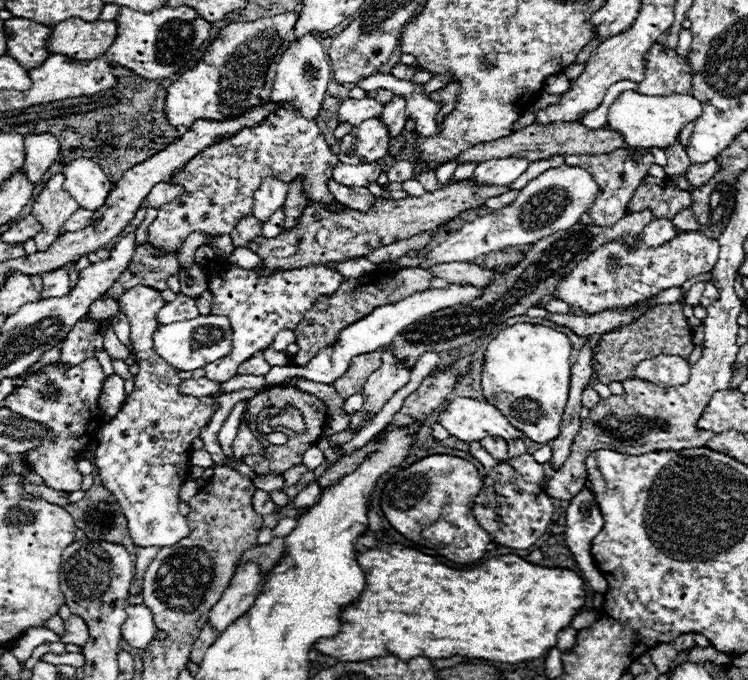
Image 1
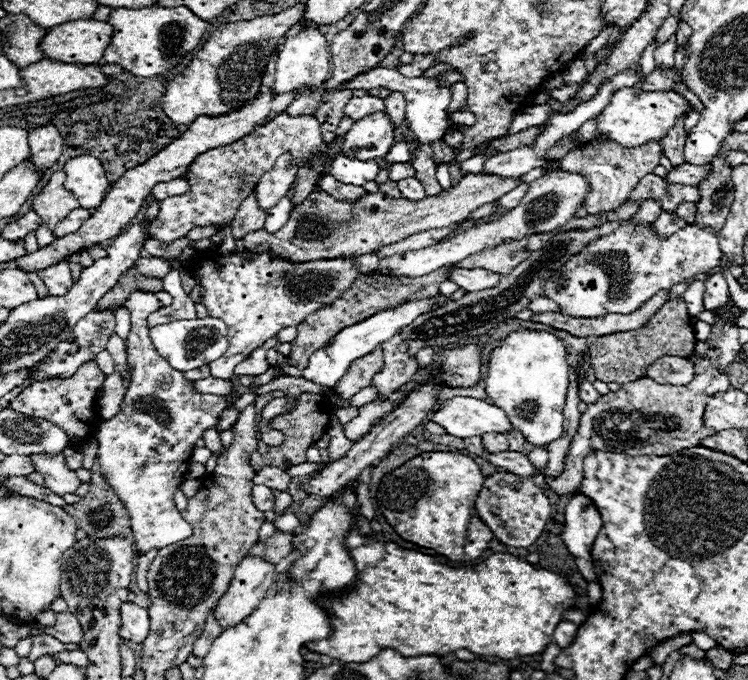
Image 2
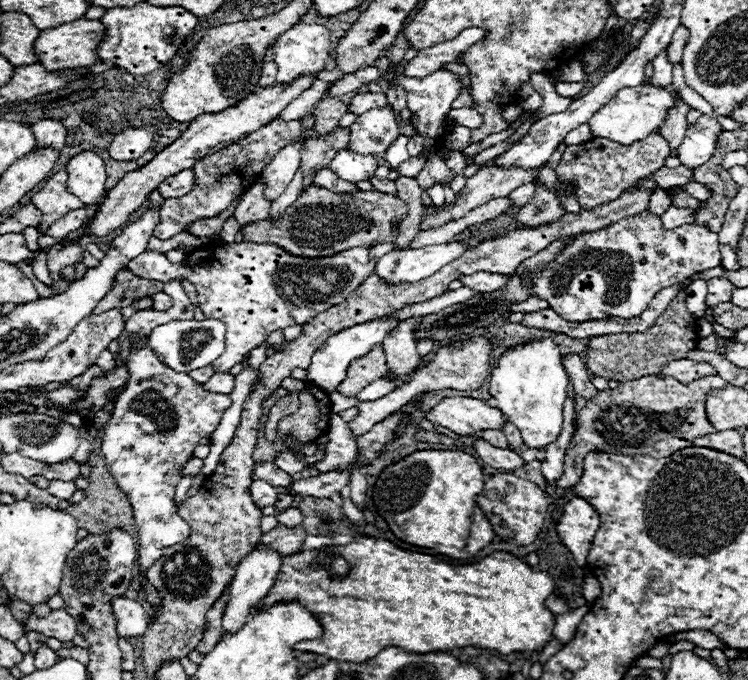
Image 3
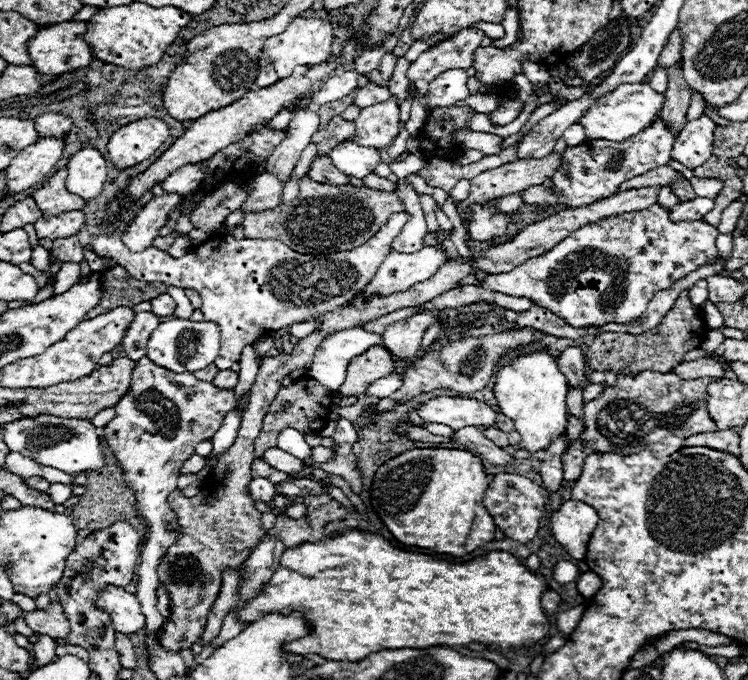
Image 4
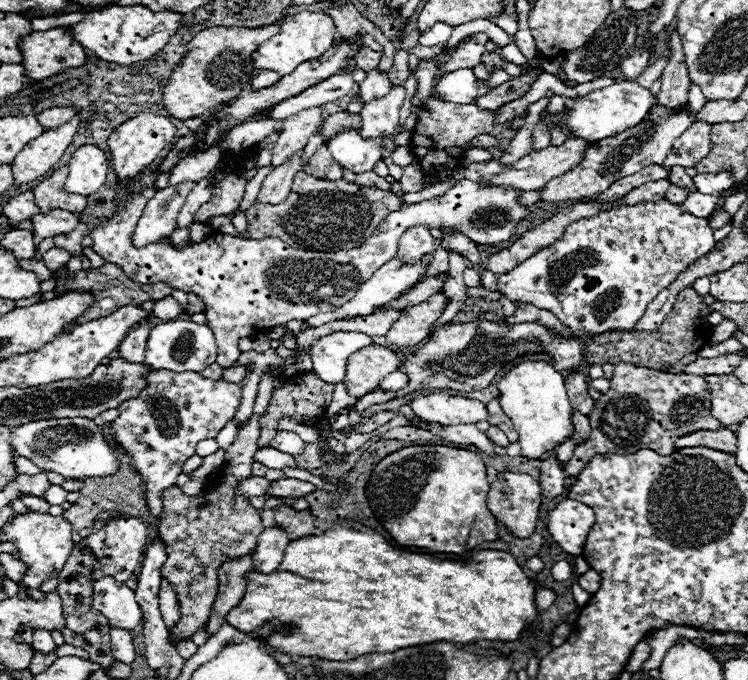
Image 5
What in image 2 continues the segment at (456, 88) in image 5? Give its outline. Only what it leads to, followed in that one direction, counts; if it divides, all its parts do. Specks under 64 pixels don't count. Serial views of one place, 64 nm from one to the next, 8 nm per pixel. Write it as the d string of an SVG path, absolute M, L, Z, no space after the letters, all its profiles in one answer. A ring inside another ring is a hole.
M372 68L370 72L362 72L362 76L354 78L354 80L346 80L346 84L340 84L340 90L358 90L358 88L364 88L364 90L370 90L370 88L378 88L378 86L384 86L392 92L402 92L406 102L408 102L408 124L410 128L414 130L416 134L416 140L422 142L422 144L430 144L430 142L436 142L440 140L446 130L448 130L448 120L446 120L446 108L452 100L452 92L450 92L450 86L440 86L436 78L406 78L406 76L400 76L398 68Z

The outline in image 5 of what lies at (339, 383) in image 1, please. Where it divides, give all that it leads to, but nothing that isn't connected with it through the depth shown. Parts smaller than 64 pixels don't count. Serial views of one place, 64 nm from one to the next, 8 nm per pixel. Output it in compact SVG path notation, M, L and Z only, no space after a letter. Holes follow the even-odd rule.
M370 344L348 360L346 368L346 390L354 398L362 398L364 394L378 388L378 384L392 372L396 372L400 366L400 358L394 350Z

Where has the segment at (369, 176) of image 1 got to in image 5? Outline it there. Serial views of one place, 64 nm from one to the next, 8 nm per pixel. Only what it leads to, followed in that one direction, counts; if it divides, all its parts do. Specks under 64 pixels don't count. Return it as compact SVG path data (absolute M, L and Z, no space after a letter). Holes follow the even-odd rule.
M356 128L334 134L326 148L342 168L352 170L354 174L372 170L374 164L382 160L382 140L366 140Z

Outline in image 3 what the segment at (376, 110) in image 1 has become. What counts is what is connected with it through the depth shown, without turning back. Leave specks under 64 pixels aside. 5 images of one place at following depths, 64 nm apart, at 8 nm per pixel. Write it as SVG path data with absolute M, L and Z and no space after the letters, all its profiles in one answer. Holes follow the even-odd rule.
M360 92L360 94L356 94L352 98L352 104L348 108L350 108L350 112L354 112L354 114L360 116L362 112L366 112L370 108L380 108L380 106L386 106L386 104L388 104L388 98L386 98L384 92L378 92L378 94Z

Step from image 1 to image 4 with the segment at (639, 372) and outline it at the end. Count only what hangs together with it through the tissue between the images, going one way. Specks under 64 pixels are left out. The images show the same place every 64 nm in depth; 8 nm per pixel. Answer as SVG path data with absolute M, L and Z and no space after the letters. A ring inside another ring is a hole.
M700 358L700 360L692 360L692 362L680 362L672 372L678 374L684 380L690 378L722 378L722 374L730 368L732 362L726 360L726 364L720 364L712 358Z

